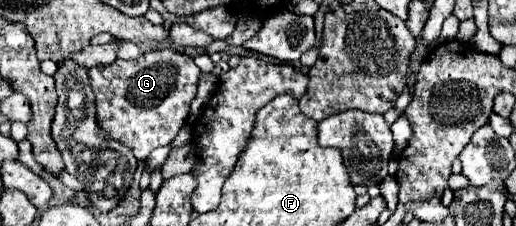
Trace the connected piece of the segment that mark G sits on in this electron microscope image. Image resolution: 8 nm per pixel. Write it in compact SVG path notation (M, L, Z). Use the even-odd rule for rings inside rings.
M157 50L135 60L113 60L107 66L89 68L99 128L109 138L131 148L137 162L145 162L155 148L167 146L185 124L189 104L197 94L199 74L201 70L193 58L173 54L171 50Z

